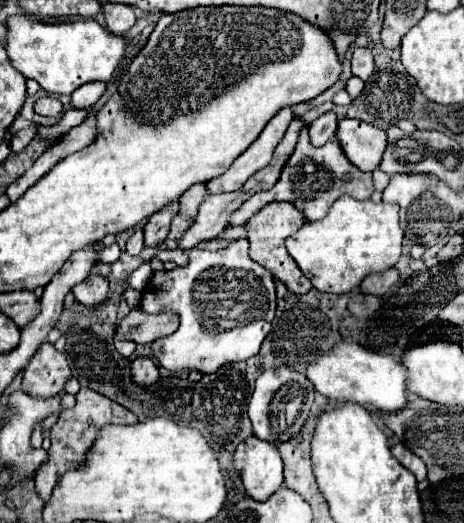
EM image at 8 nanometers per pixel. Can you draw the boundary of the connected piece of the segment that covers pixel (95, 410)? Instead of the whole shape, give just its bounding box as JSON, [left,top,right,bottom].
[34,388,138,502]

